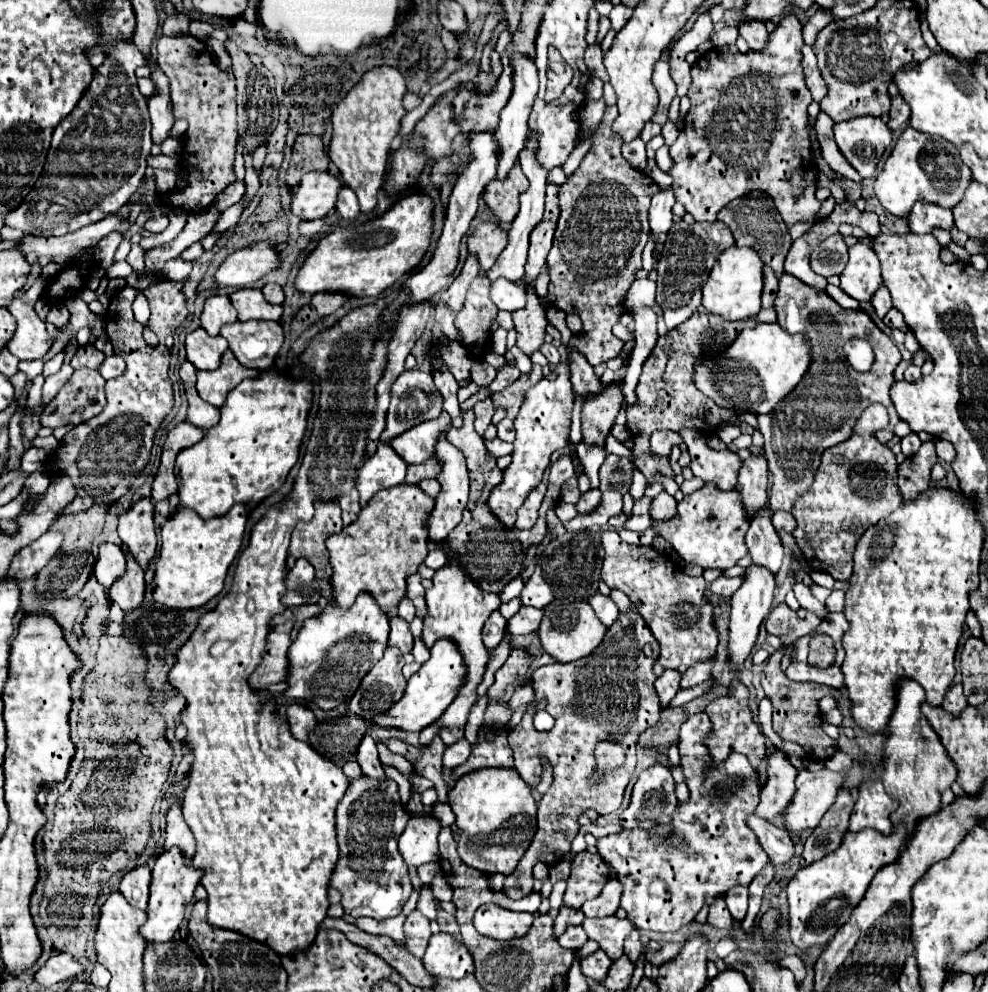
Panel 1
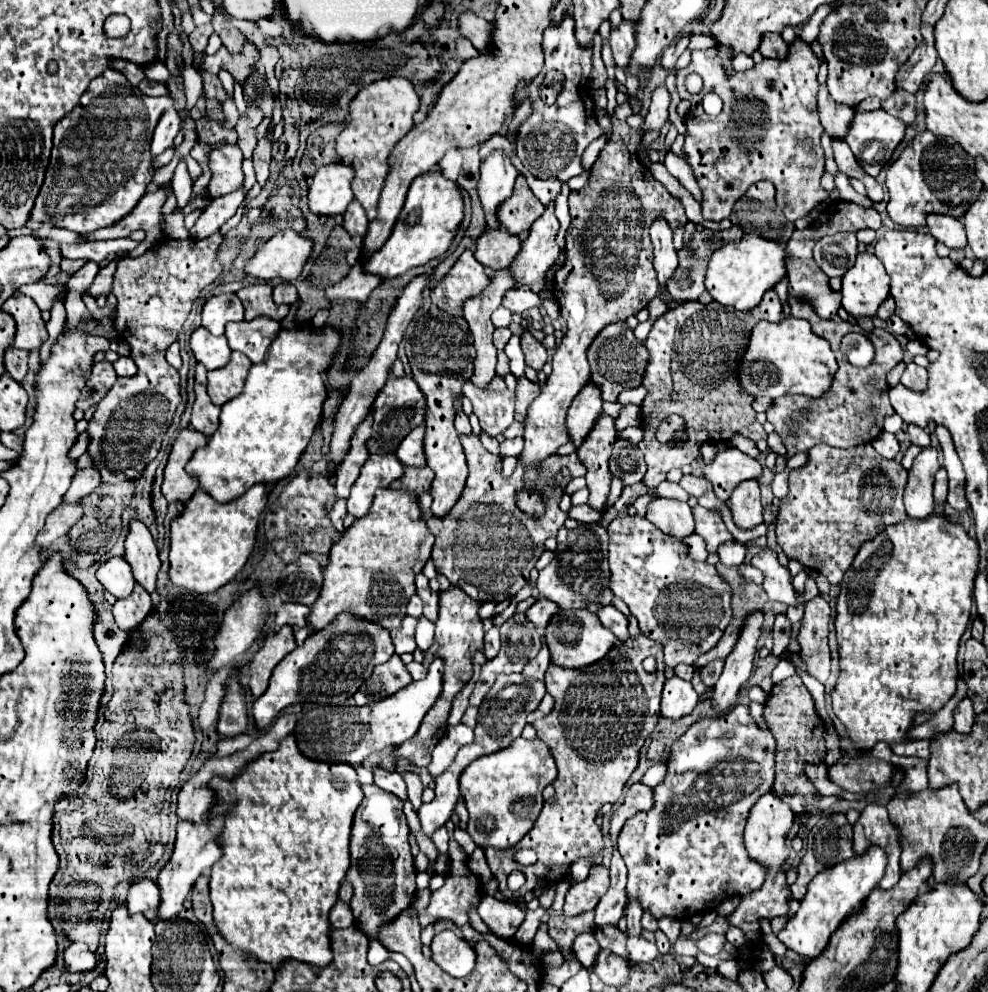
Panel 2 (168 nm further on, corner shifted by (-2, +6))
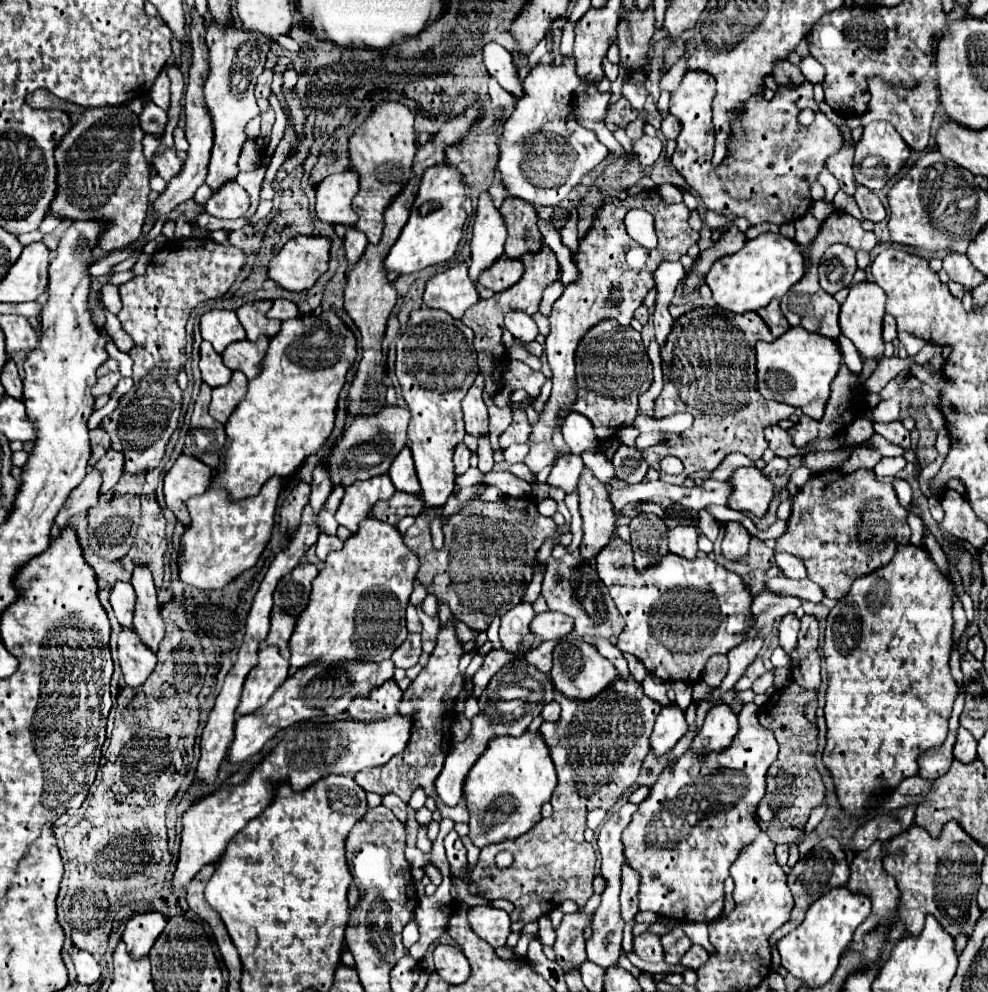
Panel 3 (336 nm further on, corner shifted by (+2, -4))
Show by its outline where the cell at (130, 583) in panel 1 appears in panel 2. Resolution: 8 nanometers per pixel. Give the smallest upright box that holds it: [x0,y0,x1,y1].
[112,583,152,639]

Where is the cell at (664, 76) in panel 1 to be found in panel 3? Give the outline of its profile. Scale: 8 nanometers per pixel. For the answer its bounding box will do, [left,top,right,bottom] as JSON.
[634,135,662,167]

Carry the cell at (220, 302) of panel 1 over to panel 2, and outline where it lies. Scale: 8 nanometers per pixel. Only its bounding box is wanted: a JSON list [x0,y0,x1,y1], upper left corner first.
[202,293,244,335]

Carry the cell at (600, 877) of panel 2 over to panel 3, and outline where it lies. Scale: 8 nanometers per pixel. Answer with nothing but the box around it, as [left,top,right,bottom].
[554,895,600,971]

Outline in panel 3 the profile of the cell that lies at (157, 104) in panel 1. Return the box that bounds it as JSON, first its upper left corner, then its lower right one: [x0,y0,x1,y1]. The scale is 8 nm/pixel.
[154,149,184,181]

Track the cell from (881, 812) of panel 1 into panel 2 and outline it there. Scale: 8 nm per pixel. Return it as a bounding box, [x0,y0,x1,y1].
[854,803,902,889]

